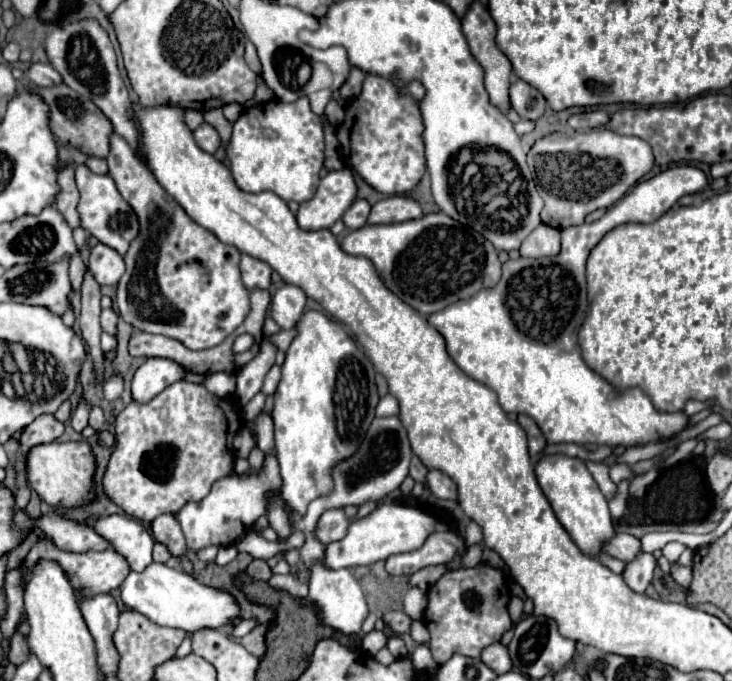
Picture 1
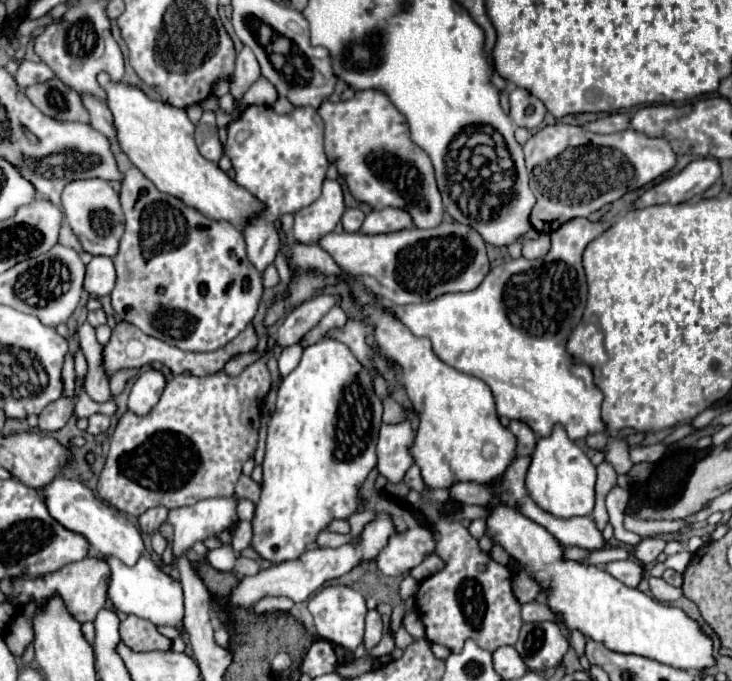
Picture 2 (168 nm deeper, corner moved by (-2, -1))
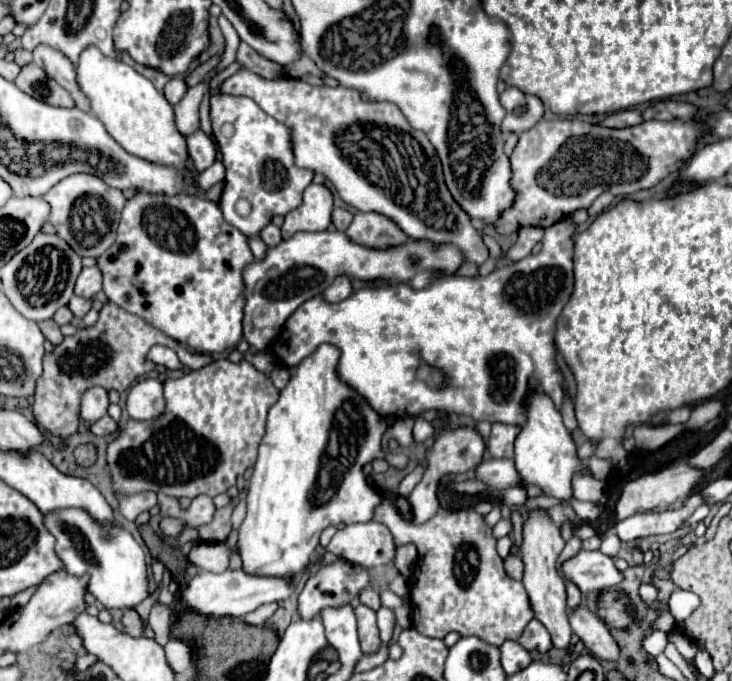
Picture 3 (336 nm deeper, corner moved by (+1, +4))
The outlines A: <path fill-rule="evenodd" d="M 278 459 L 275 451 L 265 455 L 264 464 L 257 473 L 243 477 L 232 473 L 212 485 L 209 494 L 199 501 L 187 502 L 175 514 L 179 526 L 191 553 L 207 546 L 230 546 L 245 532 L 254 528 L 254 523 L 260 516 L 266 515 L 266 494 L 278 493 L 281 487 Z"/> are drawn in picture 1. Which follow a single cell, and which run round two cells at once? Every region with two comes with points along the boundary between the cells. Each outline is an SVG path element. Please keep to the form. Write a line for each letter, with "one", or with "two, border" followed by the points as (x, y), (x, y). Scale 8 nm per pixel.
A: one

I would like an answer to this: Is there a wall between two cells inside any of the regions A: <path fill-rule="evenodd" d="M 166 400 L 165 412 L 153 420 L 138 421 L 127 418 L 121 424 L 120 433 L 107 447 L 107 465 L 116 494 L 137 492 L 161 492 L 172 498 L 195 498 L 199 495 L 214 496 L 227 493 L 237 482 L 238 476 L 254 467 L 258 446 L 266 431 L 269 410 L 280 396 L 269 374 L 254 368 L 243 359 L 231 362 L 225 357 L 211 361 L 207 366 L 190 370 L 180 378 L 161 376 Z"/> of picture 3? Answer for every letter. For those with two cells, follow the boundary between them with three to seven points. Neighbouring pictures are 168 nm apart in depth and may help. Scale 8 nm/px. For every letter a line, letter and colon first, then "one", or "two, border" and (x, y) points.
A: one

